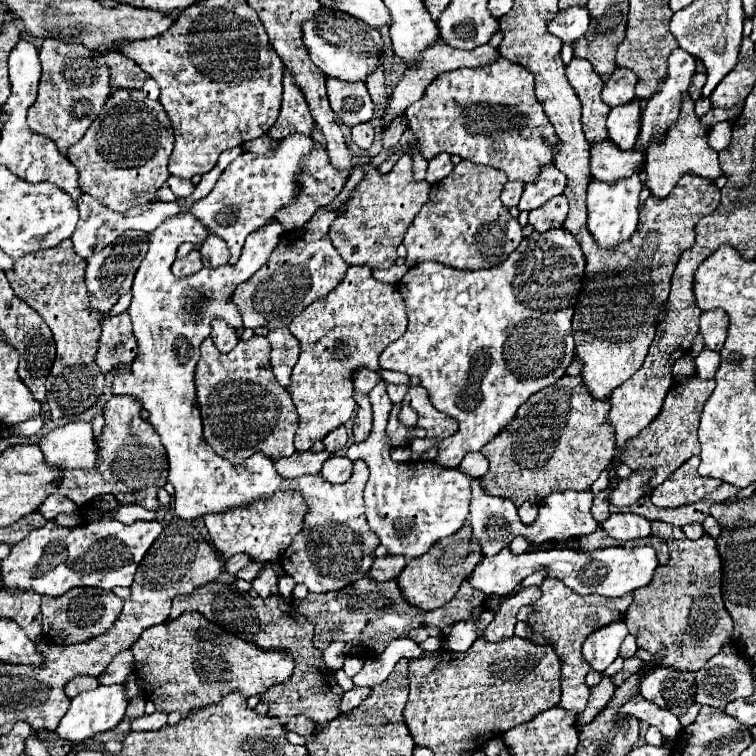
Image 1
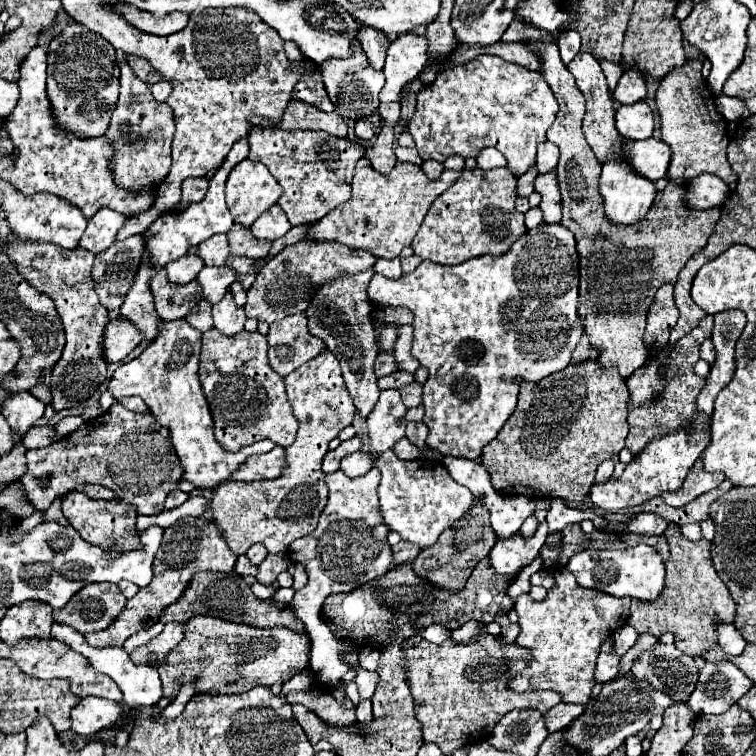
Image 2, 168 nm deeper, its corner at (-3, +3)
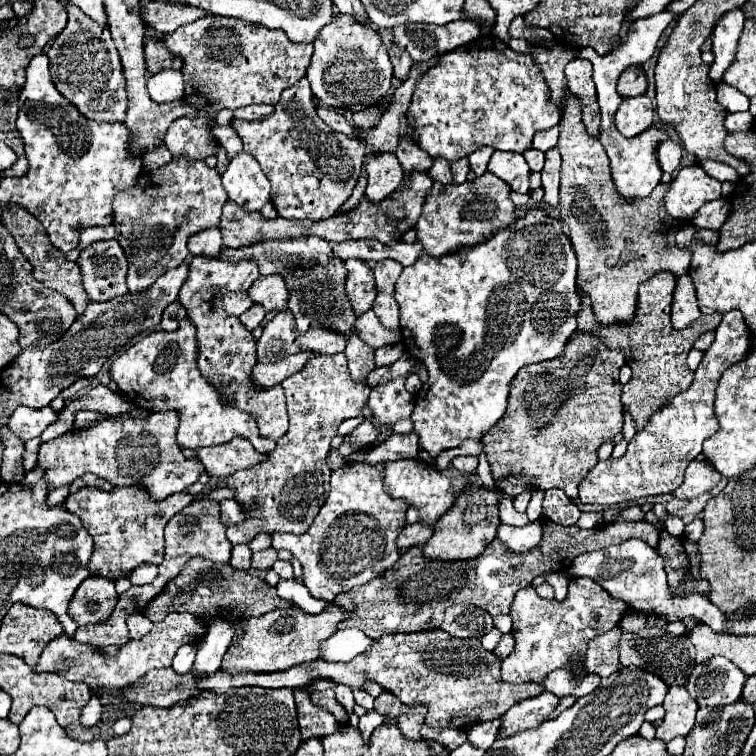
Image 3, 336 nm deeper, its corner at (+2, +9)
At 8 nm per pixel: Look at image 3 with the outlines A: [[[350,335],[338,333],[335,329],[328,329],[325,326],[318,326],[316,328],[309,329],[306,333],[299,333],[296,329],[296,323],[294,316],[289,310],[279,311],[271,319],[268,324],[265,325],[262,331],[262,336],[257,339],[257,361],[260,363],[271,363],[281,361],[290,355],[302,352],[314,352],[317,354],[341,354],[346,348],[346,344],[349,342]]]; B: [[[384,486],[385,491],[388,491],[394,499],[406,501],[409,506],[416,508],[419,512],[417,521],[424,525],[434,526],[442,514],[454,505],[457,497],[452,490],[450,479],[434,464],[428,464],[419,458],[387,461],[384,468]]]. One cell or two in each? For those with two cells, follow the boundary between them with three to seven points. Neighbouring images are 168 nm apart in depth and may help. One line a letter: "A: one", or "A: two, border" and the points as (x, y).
A: one
B: one

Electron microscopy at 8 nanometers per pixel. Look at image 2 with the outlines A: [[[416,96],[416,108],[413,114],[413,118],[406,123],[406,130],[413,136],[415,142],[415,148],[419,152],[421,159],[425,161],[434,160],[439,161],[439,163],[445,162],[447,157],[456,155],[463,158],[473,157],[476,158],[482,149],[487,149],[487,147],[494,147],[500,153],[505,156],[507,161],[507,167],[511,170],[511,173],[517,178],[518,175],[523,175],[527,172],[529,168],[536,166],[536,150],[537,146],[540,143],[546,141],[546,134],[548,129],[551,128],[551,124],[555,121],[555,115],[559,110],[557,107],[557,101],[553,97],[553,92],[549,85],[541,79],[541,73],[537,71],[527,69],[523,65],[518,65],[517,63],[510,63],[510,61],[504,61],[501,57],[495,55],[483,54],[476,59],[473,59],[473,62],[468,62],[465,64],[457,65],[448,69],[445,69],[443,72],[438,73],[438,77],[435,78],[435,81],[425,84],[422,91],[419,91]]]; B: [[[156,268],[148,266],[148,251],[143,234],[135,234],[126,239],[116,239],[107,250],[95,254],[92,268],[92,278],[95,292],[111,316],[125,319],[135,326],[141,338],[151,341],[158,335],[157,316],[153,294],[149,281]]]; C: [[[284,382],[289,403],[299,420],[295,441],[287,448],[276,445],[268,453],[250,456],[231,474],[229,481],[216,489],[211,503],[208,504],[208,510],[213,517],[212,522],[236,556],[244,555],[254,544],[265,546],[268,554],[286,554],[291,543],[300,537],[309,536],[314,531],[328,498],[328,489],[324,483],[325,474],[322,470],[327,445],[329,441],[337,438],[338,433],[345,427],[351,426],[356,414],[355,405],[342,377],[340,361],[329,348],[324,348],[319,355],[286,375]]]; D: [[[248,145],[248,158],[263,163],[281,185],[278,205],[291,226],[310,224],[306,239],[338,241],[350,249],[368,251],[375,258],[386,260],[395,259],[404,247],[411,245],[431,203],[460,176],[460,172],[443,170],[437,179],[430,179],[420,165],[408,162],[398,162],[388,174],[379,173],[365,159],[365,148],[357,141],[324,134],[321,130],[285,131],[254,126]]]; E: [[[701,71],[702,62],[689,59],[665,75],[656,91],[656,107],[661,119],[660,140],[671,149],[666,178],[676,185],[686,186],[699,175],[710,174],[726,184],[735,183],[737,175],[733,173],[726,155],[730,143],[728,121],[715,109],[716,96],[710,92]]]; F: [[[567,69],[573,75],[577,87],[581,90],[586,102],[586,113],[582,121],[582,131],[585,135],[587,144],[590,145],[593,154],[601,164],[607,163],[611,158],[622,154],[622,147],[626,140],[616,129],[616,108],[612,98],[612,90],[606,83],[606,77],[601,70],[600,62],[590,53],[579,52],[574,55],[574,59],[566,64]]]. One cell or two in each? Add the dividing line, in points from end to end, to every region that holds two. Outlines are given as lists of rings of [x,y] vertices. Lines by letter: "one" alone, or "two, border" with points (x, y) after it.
A: one
B: two, border (145, 250), (140, 258), (140, 265), (134, 280), (114, 315)
C: two, border (285, 448), (286, 464), (283, 472), (277, 478), (230, 480)
D: two, border (363, 156), (354, 165), (350, 197), (310, 224)
E: one
F: one

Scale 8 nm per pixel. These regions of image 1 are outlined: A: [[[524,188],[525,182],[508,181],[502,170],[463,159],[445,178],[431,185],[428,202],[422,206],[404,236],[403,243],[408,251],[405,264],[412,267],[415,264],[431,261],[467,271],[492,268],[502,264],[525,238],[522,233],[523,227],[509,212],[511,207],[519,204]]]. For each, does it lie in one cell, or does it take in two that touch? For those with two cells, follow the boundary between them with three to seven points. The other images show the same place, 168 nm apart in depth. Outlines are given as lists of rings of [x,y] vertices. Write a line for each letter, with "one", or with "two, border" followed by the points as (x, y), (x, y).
A: two, border (508, 182), (501, 190), (500, 199), (509, 208)

